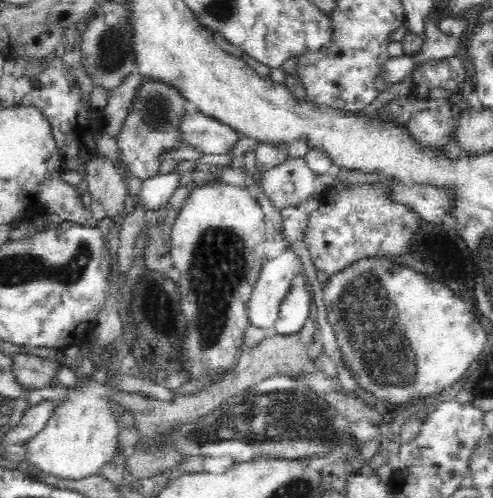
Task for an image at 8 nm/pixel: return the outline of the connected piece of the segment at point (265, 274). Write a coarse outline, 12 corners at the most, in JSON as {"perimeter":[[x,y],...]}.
{"perimeter":[[287,249],[265,258],[247,303],[249,324],[272,328],[301,272]]}

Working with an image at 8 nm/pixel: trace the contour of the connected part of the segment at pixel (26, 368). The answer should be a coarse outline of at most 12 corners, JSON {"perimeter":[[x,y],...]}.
{"perimeter":[[13,354],[12,373],[24,389],[56,383],[57,362]]}

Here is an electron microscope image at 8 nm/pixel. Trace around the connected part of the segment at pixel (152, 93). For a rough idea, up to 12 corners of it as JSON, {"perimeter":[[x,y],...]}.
{"perimeter":[[139,80],[117,146],[131,176],[156,176],[193,111],[176,86]]}

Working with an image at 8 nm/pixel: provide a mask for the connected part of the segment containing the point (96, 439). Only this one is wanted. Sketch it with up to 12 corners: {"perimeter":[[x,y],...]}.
{"perimeter":[[78,378],[26,460],[82,480],[117,453],[106,383]]}

